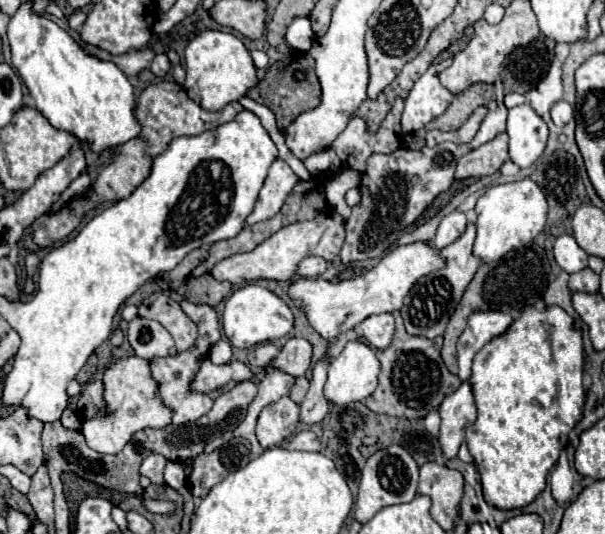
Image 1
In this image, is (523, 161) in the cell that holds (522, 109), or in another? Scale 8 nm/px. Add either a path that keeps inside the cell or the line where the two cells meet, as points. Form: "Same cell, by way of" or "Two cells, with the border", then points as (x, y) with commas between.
Same cell, by way of (518, 126)

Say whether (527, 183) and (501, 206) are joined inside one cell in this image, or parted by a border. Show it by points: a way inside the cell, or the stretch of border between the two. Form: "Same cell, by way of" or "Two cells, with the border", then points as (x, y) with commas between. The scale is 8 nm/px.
Same cell, by way of (514, 194)

